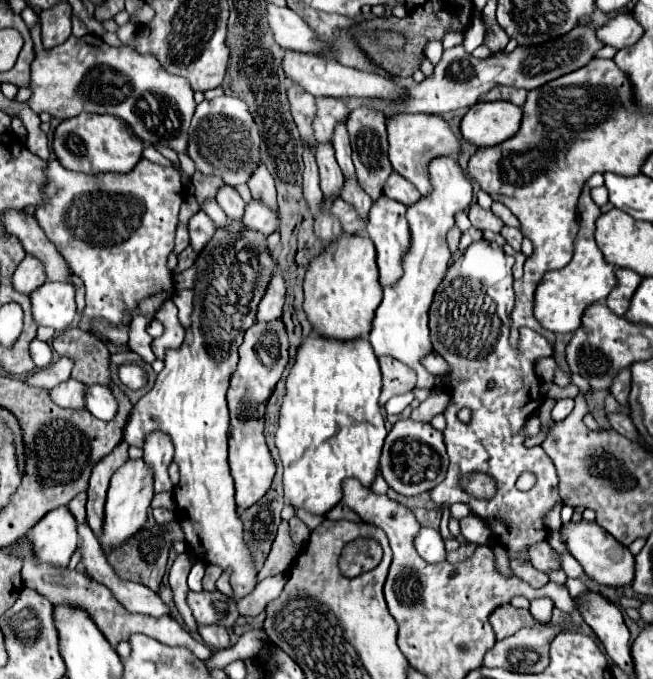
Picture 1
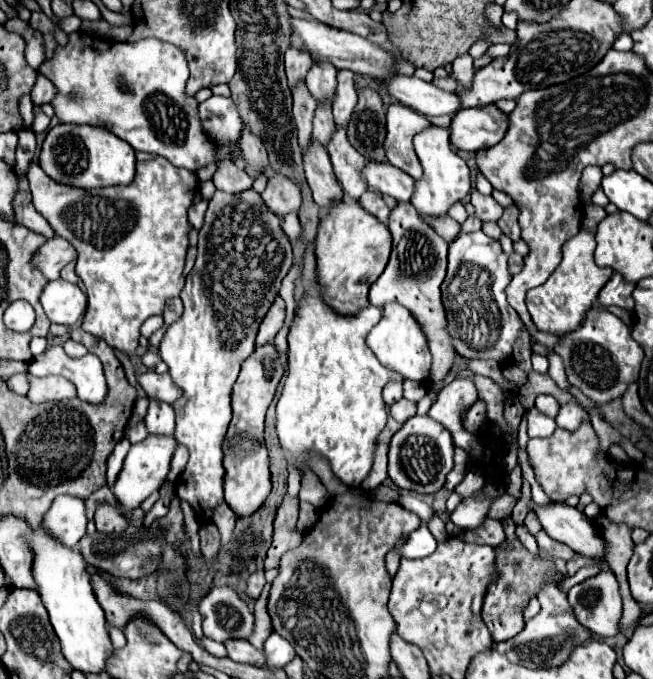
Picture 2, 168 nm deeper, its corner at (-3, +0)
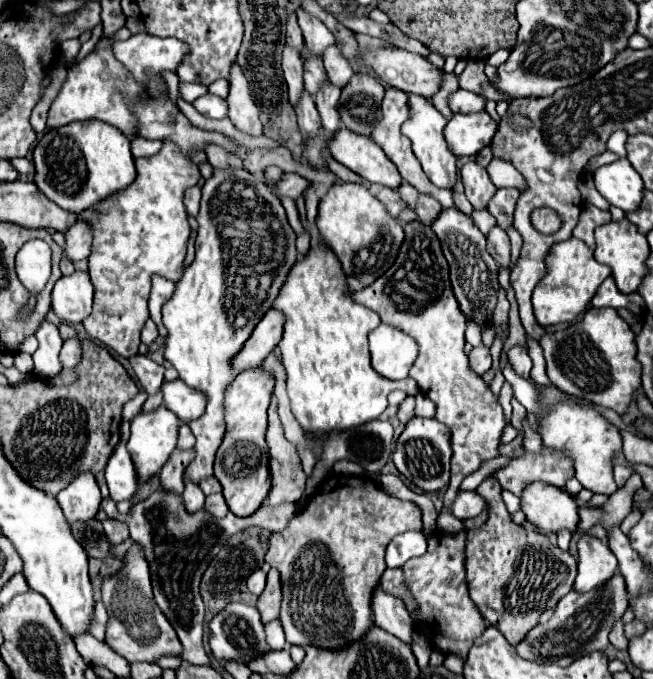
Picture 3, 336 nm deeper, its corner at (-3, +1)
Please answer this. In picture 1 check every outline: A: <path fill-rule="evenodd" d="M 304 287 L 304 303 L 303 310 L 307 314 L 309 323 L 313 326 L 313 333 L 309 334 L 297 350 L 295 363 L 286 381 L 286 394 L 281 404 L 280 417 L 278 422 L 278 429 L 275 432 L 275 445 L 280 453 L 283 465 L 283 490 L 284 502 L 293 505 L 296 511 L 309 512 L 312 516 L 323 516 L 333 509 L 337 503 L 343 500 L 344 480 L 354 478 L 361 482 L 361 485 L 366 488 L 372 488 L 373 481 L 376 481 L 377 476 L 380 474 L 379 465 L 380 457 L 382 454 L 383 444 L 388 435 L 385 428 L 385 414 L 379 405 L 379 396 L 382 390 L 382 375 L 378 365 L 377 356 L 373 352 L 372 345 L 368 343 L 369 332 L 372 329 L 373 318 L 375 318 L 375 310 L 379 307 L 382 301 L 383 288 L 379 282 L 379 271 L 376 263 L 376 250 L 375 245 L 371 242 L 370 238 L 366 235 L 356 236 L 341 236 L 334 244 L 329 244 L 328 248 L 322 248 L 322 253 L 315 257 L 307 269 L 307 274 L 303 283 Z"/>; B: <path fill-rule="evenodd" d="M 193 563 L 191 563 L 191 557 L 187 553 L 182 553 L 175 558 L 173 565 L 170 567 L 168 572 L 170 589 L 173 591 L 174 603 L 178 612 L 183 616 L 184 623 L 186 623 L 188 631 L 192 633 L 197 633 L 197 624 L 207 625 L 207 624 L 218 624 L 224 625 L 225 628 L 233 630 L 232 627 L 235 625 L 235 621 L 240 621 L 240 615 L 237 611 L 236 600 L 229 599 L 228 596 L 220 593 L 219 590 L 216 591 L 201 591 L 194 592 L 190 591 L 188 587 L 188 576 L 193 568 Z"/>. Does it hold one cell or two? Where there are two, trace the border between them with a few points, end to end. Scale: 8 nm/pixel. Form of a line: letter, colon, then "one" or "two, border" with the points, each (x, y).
A: two, border (313, 333), (325, 338), (344, 341), (367, 338)
B: two, border (189, 591), (186, 593), (185, 600), (197, 623)

